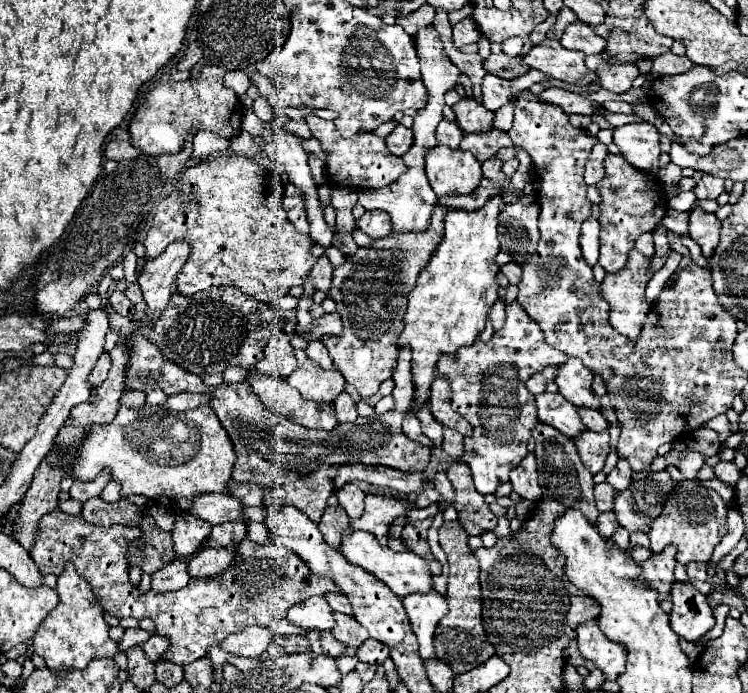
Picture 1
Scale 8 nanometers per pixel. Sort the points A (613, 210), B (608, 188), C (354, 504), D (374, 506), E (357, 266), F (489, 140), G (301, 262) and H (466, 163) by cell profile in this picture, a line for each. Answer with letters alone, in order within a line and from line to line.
A B
C
D
E
F
G
H

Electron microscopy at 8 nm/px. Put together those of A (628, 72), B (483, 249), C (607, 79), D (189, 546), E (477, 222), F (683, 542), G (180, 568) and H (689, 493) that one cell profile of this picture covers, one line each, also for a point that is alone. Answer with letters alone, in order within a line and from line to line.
A C
B E
D
F H
G

